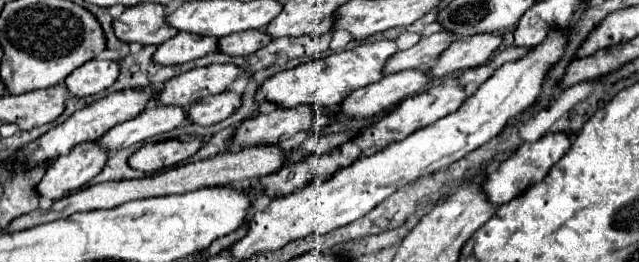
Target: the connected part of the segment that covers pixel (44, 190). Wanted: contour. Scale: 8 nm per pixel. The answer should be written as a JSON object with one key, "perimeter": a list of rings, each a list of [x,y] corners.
{"perimeter":[[[84,142],[72,148],[70,154],[58,156],[46,168],[40,184],[36,186],[38,198],[60,200],[62,196],[76,192],[88,184],[100,168],[104,168],[108,156],[100,148],[92,148],[92,142]]]}

